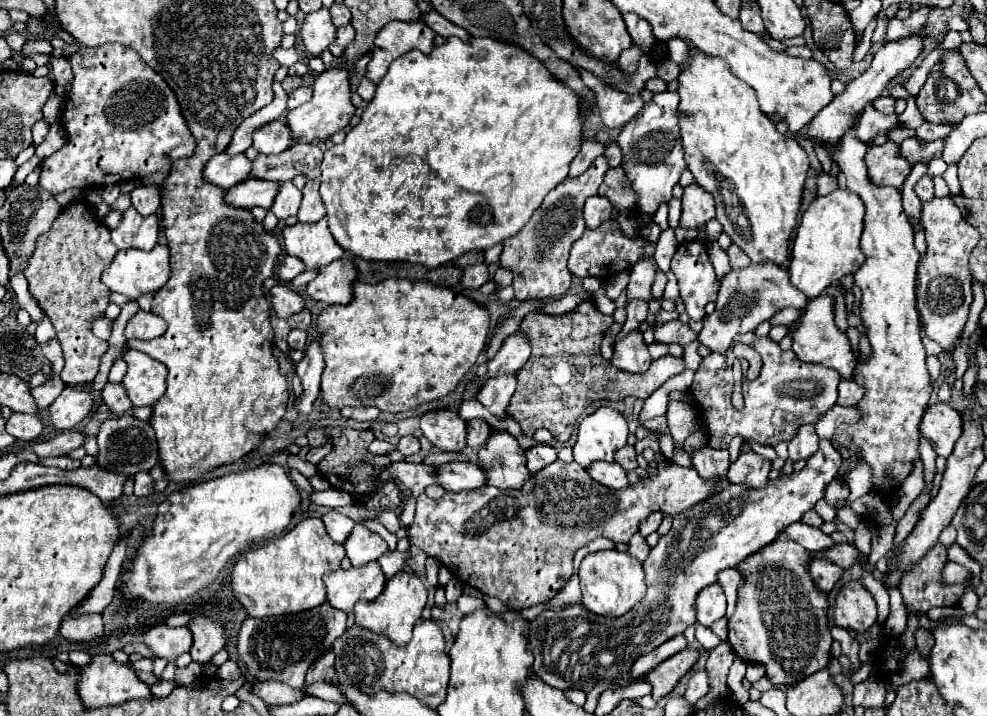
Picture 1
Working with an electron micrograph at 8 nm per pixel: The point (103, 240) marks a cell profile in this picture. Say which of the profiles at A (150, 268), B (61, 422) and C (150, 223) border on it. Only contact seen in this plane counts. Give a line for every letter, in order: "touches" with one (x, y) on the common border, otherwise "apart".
A: touches (104, 270)
B: touches (77, 385)
C: touches (113, 242)

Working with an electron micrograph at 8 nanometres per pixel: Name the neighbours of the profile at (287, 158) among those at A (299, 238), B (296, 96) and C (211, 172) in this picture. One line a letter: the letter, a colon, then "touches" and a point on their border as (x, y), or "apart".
A: apart
B: apart
C: touches (251, 168)

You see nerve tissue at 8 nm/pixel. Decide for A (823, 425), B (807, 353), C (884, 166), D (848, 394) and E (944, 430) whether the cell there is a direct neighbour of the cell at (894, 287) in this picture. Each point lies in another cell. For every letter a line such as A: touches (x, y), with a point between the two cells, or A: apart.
A: touches (848, 423)
B: touches (852, 369)
C: touches (869, 177)
D: touches (861, 388)
E: touches (921, 419)

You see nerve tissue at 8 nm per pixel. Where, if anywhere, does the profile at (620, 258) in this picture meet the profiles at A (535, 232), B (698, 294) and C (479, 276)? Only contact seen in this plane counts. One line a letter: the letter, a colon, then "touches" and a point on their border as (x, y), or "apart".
A: touches (569, 253)
B: apart
C: apart

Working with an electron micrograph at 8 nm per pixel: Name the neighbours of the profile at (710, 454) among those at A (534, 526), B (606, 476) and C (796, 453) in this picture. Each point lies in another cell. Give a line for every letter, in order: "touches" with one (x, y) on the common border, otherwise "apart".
A: touches (701, 477)
B: apart
C: apart

